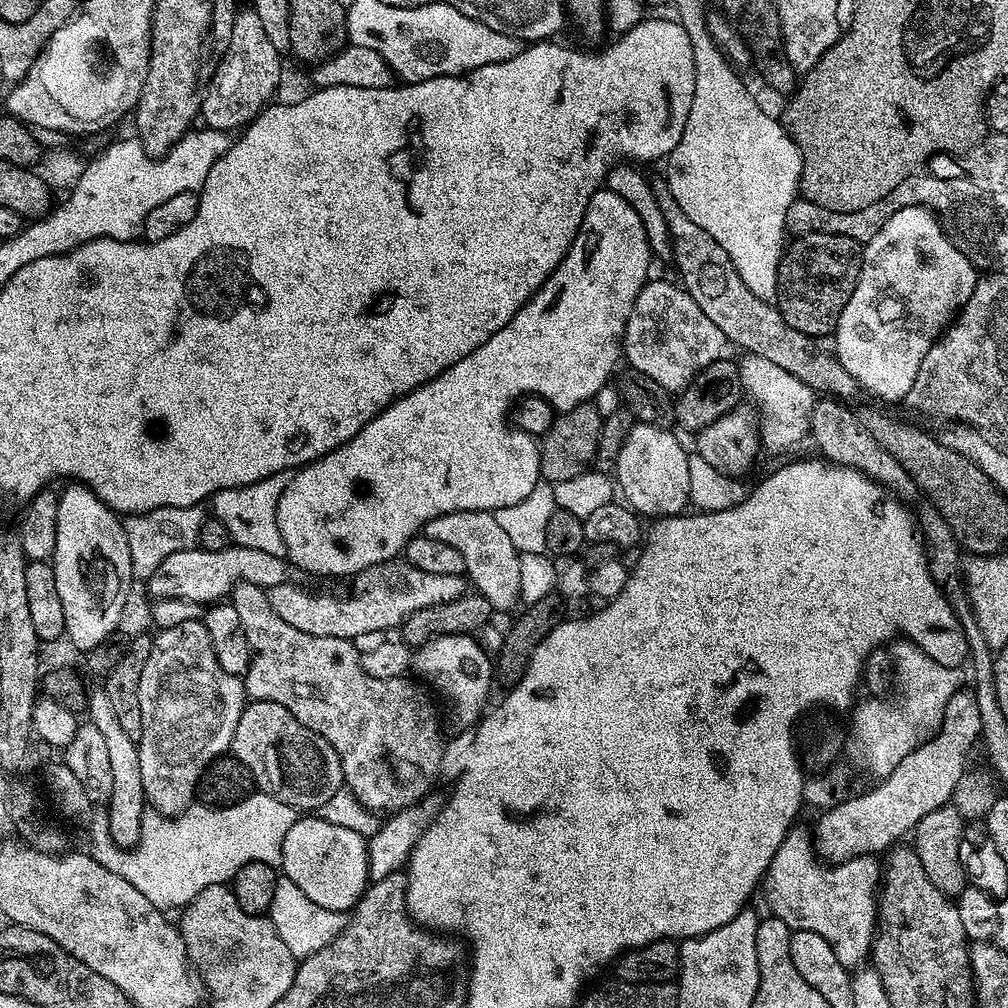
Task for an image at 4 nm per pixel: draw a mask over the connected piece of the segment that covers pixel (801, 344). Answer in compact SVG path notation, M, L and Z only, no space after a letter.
M653 179L651 185L652 192L656 195L656 204L667 224L672 244L672 262L678 268L681 285L691 294L706 318L718 326L725 339L731 345L734 343L746 349L744 351L751 355L764 357L784 368L815 393L848 400L848 397L858 392L856 380L850 378L850 374L841 366L839 360L831 353L817 348L811 337L794 330L785 322L773 303L752 294L734 270L726 250L723 250L706 230L690 221L682 206L678 206L674 194L668 189L667 179Z

